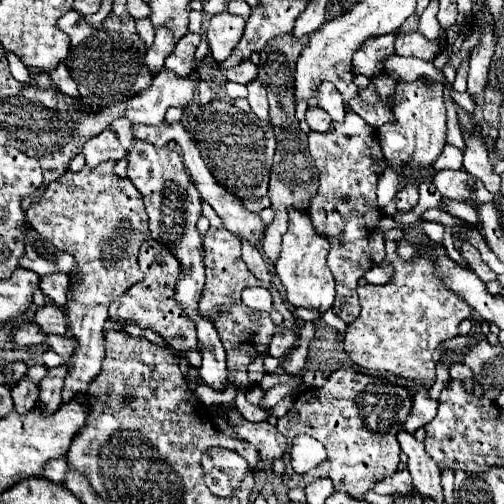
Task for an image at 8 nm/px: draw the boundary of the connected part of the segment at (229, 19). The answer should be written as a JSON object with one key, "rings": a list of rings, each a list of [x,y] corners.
{"rings":[[[221,12],[211,16],[209,20],[209,30],[207,30],[207,40],[211,48],[211,56],[217,64],[227,60],[227,56],[233,52],[235,44],[239,44],[243,36],[245,20],[241,16]]]}

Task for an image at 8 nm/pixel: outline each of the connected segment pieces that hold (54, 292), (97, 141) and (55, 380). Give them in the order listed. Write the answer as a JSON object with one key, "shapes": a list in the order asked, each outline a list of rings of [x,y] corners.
{"shapes":[[[[51,274],[41,278],[41,290],[45,296],[49,296],[59,308],[67,306],[67,292],[69,292],[69,276],[67,274]]],[[[111,128],[103,130],[99,136],[87,140],[87,144],[83,146],[83,154],[87,164],[93,168],[105,160],[121,160],[125,158],[127,150],[119,144],[115,132],[111,132]]],[[[61,364],[57,368],[49,368],[49,374],[39,382],[41,388],[39,400],[43,402],[47,412],[55,412],[55,408],[61,406],[61,392],[65,378],[67,378],[67,364]]]]}

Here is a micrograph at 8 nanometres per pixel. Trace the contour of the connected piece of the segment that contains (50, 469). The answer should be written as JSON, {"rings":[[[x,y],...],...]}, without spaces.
{"rings":[[[65,458],[47,462],[45,472],[43,472],[43,476],[45,476],[47,480],[51,480],[51,482],[59,482],[59,484],[65,480],[65,474],[67,474],[67,460],[65,460]]]}

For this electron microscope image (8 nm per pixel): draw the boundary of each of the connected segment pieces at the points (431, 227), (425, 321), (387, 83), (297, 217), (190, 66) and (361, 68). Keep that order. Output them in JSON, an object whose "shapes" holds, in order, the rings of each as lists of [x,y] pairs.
{"shapes":[[[[423,222],[423,230],[425,234],[431,238],[431,240],[443,240],[443,234],[445,234],[445,228],[437,222]]],[[[389,240],[385,248],[385,260],[393,260],[393,278],[383,286],[365,284],[357,288],[361,314],[355,324],[347,326],[345,350],[361,368],[393,372],[415,380],[419,386],[431,386],[435,382],[433,350],[457,334],[457,324],[471,318],[471,308],[435,278],[433,264],[427,256],[407,262],[399,258],[397,242]]],[[[381,74],[381,76],[375,78],[377,92],[379,92],[381,96],[385,96],[385,98],[391,98],[391,96],[393,96],[393,92],[395,92],[395,84],[397,84],[397,82],[395,82],[393,78],[385,76],[385,74]]],[[[289,208],[287,214],[289,214],[289,230],[283,236],[281,254],[279,260],[275,262],[275,272],[285,286],[285,298],[293,306],[317,308],[325,312],[327,308],[333,306],[335,300],[335,280],[331,270],[327,268],[329,240],[315,232],[315,226],[311,224],[305,212],[299,212],[297,208]]],[[[185,34],[177,44],[171,56],[165,60],[165,68],[175,72],[177,76],[189,76],[191,70],[195,70],[195,48],[201,42],[201,34]]],[[[385,34],[367,40],[355,54],[353,54],[353,72],[365,76],[381,74],[381,60],[393,54],[395,34]]]]}

